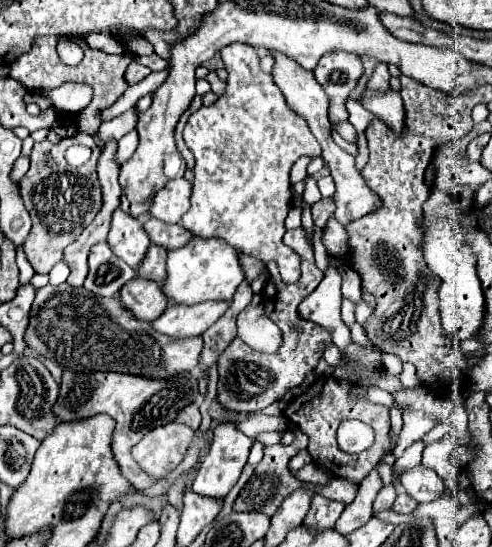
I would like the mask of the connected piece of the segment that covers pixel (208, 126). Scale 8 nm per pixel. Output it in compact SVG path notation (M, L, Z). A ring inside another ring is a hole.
M233 43L221 49L221 57L229 73L225 81L225 93L211 107L201 107L197 113L193 113L183 131L183 139L197 159L193 169L197 171L197 177L193 179L191 209L181 219L181 225L199 237L225 239L235 249L243 251L245 255L253 255L263 263L275 259L281 279L285 283L297 283L301 275L301 259L281 241L285 235L283 221L293 205L289 173L301 155L321 155L321 145L309 131L307 123L289 111L285 97L273 83L273 75L261 69L261 59L253 47Z

